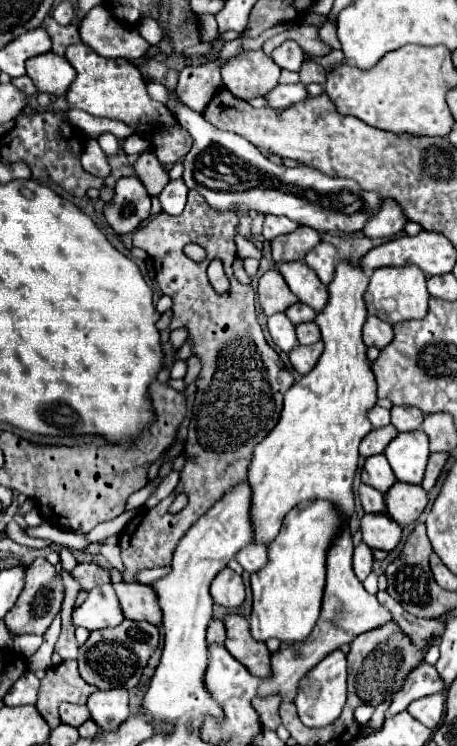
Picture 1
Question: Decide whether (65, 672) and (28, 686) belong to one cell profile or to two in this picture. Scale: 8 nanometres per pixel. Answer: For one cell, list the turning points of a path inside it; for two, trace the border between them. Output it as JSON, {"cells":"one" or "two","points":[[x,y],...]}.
{"cells":"two","points":[[35,706],[36,701],[38,700],[40,680]]}

